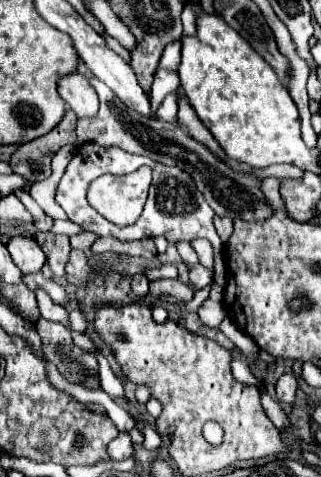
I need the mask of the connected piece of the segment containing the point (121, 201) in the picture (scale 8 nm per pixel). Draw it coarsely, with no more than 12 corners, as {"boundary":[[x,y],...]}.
{"boundary":[[151,167],[103,175],[87,191],[99,215],[119,227],[141,215]]}

